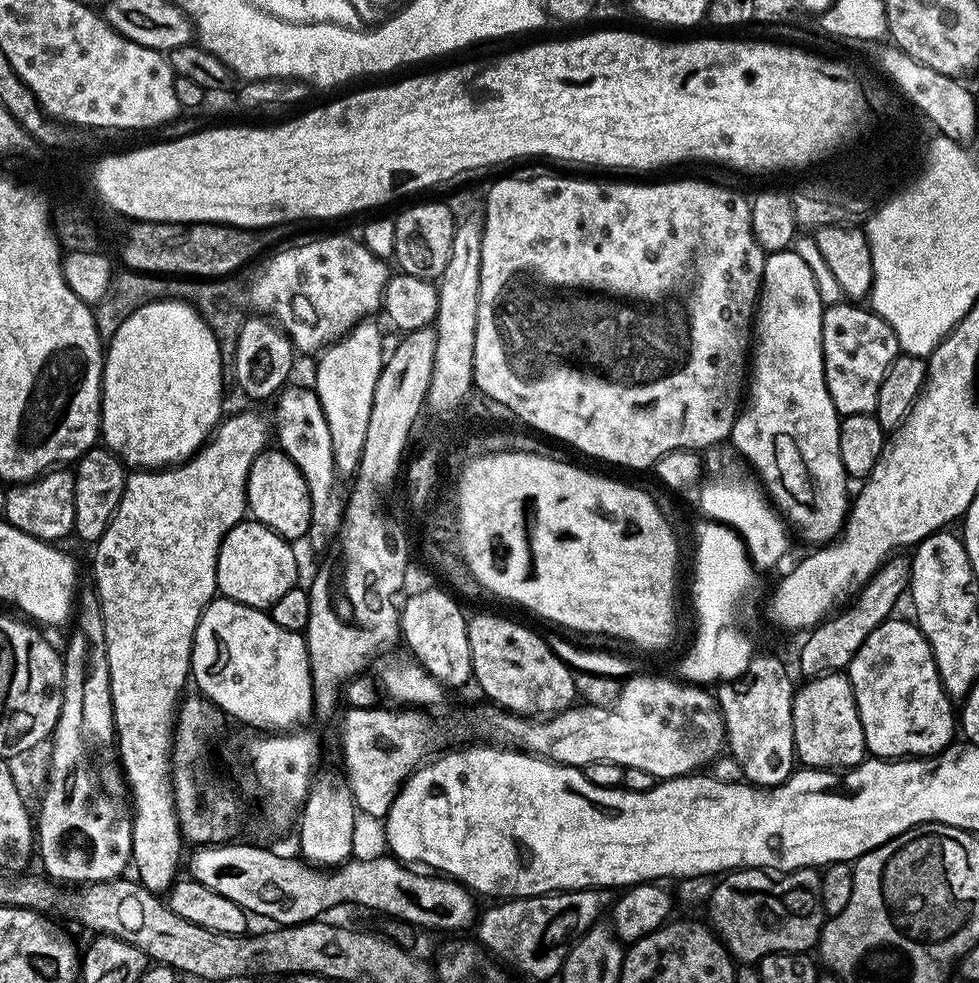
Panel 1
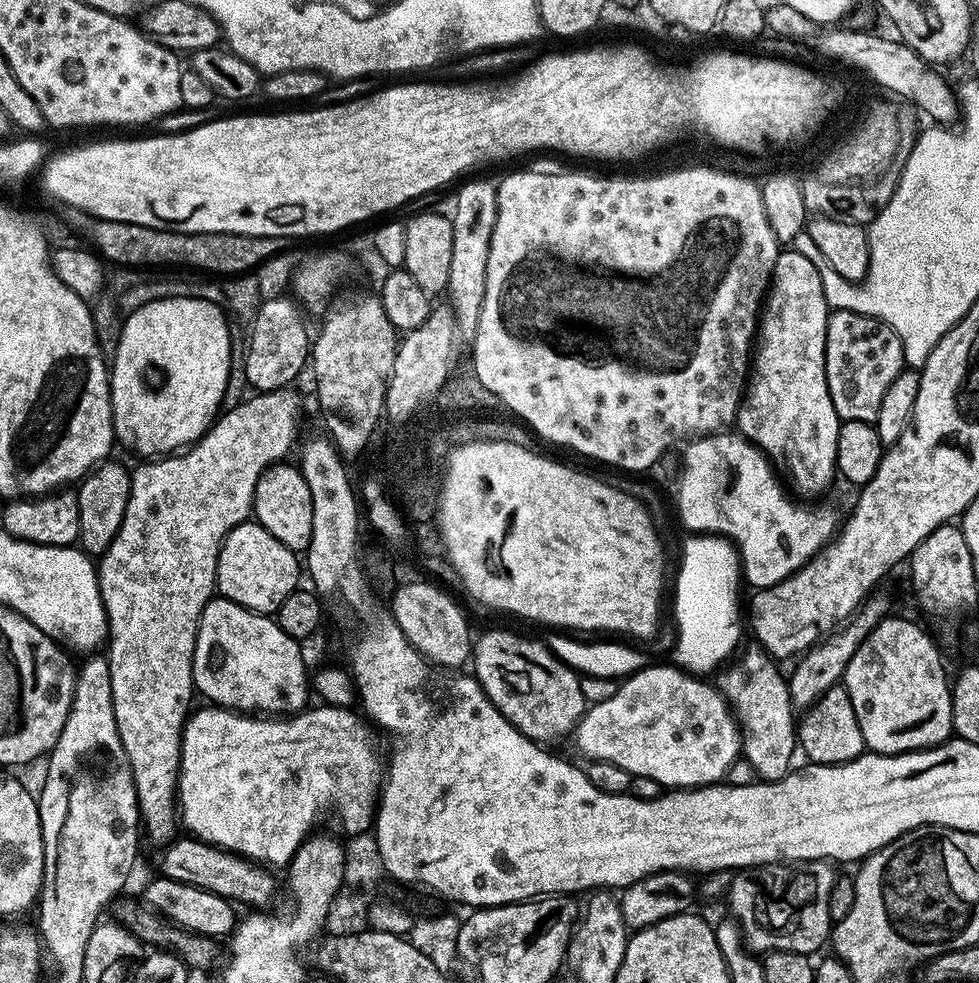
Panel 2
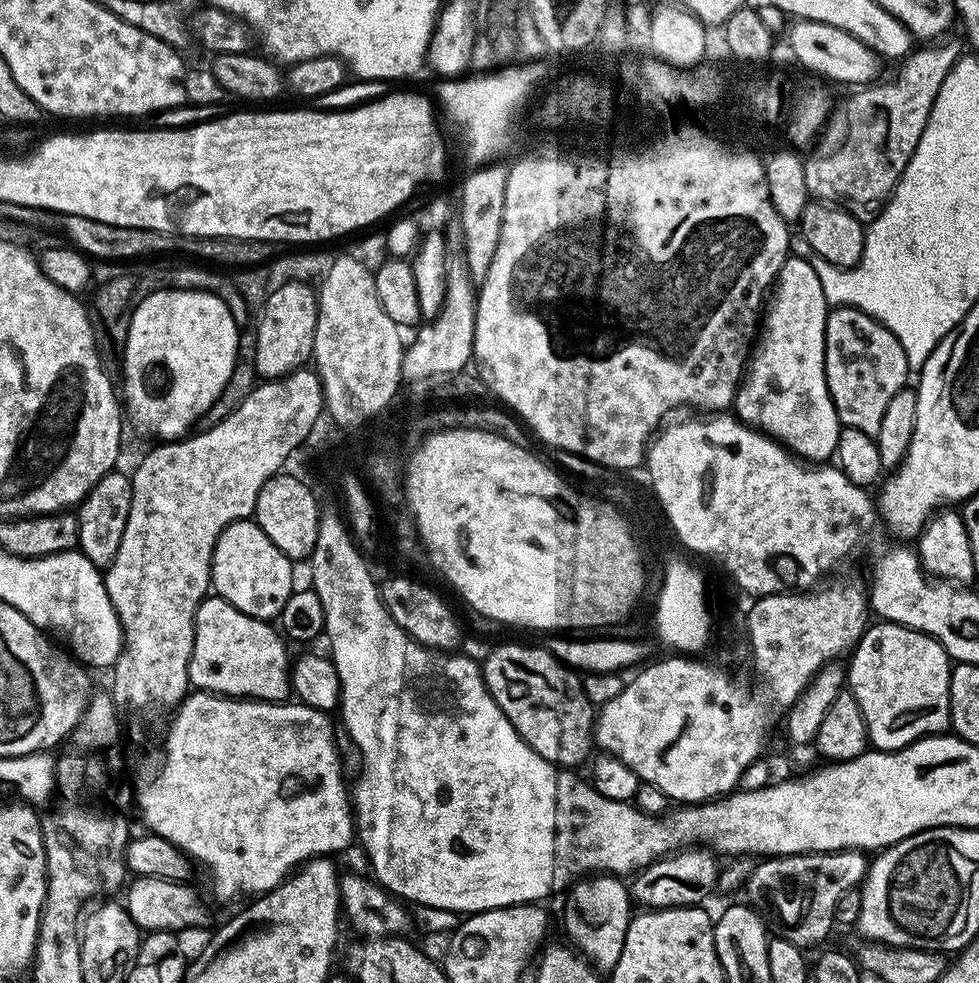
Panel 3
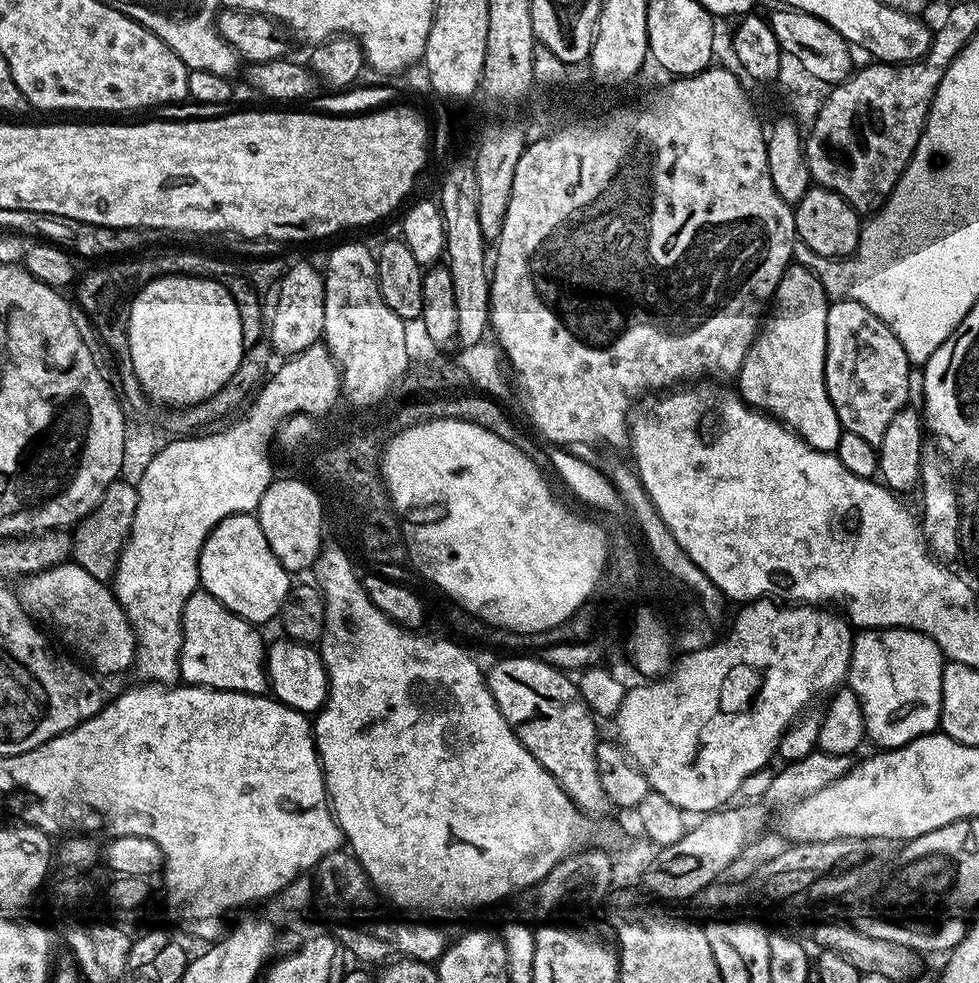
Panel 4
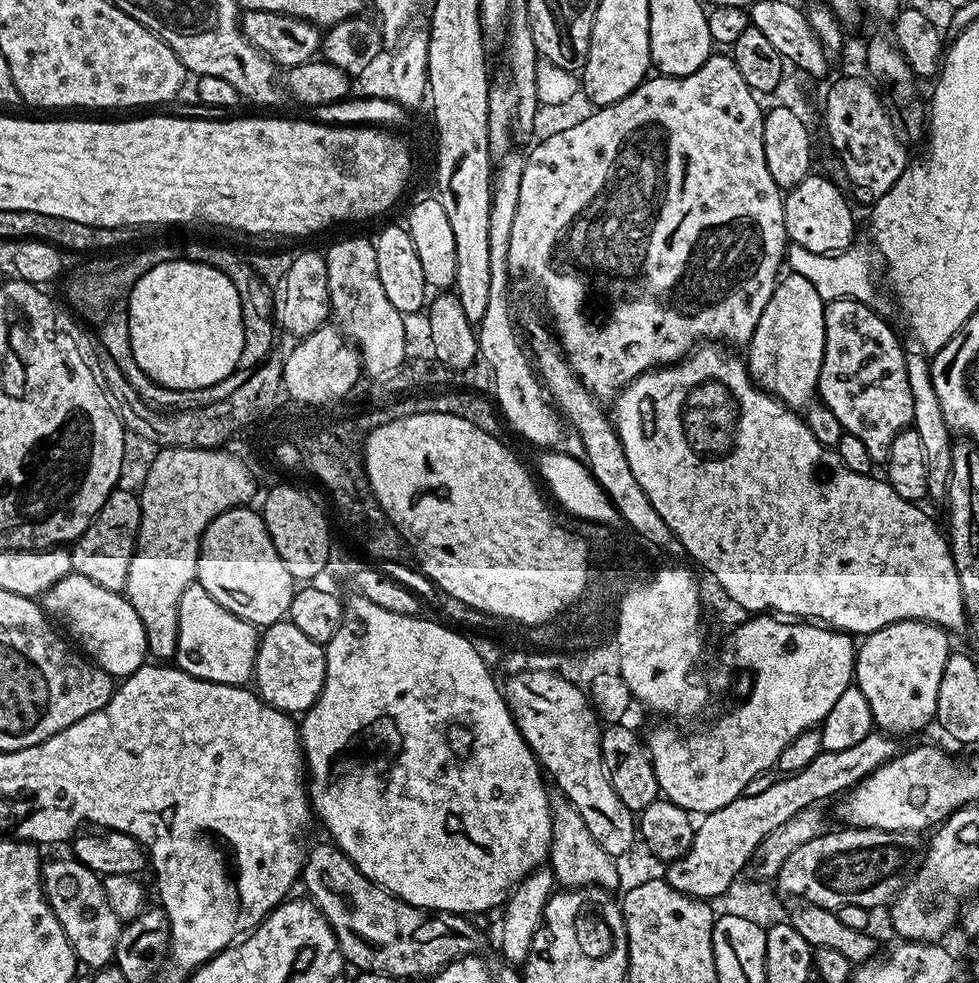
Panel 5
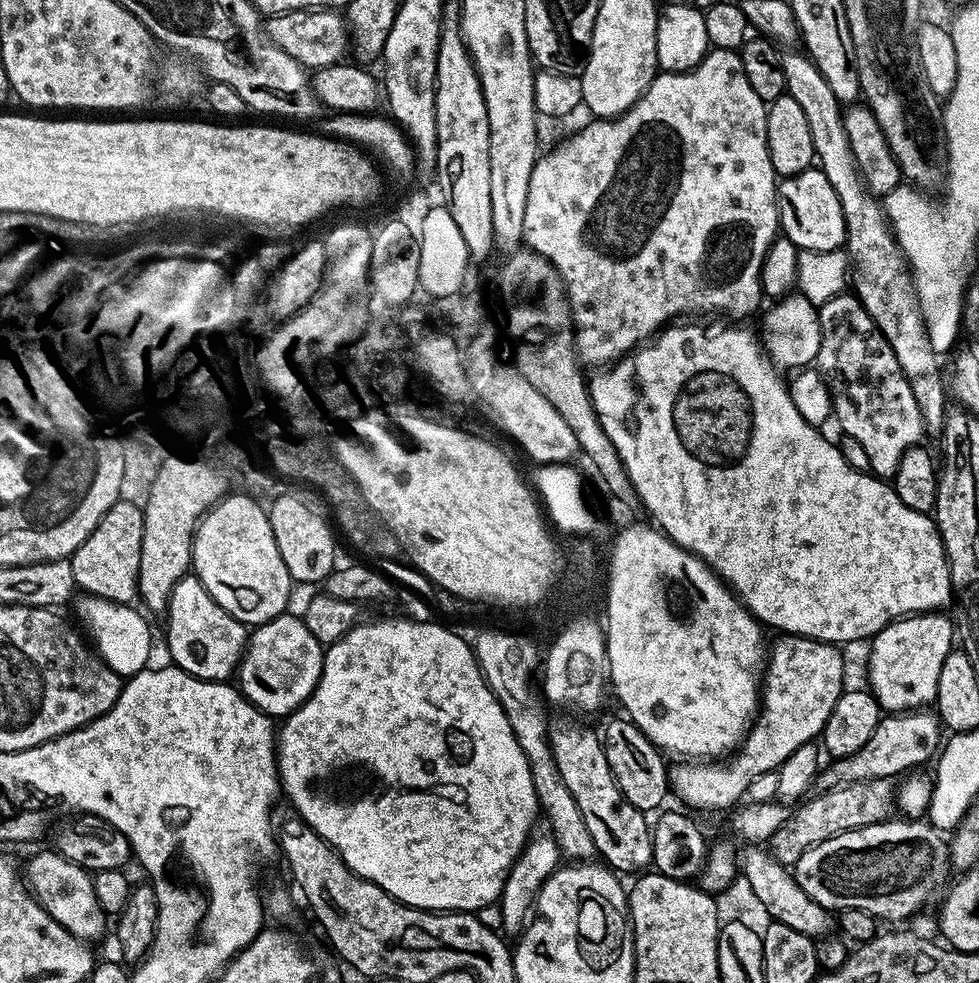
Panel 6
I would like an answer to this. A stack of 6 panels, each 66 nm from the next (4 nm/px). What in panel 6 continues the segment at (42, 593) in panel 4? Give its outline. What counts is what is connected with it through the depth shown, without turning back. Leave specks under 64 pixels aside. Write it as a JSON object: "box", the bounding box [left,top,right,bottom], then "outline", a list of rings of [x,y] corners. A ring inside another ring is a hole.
{"box":[75,594,152,678],"outline":[[[87,594],[79,598],[80,601],[75,601],[76,616],[84,623],[83,631],[94,645],[100,659],[105,660],[121,678],[133,676],[149,667],[151,660],[148,659],[152,656],[152,628],[135,612],[132,604],[115,604],[113,600],[103,600],[101,596]]]}

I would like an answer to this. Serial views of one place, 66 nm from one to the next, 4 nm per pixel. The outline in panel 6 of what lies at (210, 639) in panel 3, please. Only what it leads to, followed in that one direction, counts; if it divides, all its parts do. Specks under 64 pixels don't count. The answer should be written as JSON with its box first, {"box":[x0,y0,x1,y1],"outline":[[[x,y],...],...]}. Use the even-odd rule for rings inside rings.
{"box":[166,574,250,682],"outline":[[[185,574],[180,581],[172,587],[168,599],[166,617],[168,616],[168,652],[172,655],[171,663],[199,680],[218,680],[221,682],[229,679],[228,675],[235,673],[240,667],[240,659],[244,657],[244,650],[250,635],[249,629],[239,620],[230,615],[214,598],[205,590],[204,584],[194,574]]]}

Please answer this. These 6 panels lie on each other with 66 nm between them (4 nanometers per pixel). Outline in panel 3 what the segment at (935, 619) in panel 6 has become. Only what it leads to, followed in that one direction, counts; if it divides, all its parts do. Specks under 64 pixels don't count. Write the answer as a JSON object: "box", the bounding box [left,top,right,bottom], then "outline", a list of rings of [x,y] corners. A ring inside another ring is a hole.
{"box":[846,622,954,752],"outline":[[[876,622],[864,629],[864,637],[850,653],[851,660],[852,665],[849,663],[846,668],[846,688],[858,702],[873,749],[899,752],[906,745],[924,736],[943,733],[949,727],[950,678],[954,664],[939,640],[905,624]]]}

